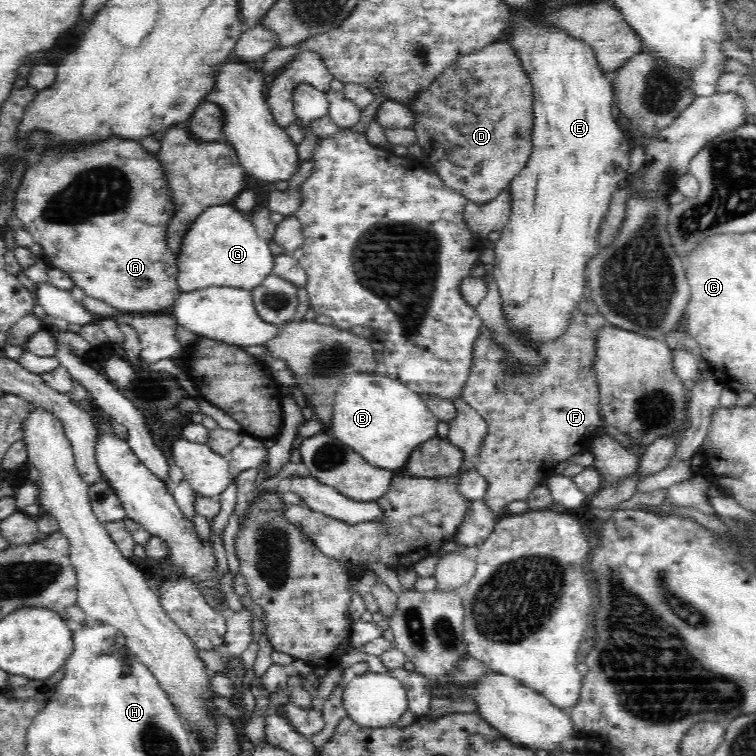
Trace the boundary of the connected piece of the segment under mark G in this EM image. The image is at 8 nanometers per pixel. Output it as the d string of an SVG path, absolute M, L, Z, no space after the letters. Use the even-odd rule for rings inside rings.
M230 203L210 206L196 218L182 238L181 254L177 257L177 285L182 293L209 286L252 290L274 267L275 255L269 243L255 230L250 214L239 211Z

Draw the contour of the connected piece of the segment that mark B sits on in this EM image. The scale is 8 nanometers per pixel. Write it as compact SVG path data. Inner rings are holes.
M380 370L376 374L374 372L353 374L342 383L334 397L333 414L330 424L327 424L327 432L360 453L369 464L394 471L409 462L410 454L419 444L436 436L439 420L430 411L424 396Z

